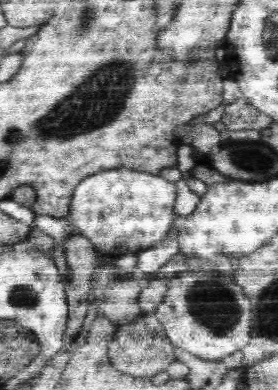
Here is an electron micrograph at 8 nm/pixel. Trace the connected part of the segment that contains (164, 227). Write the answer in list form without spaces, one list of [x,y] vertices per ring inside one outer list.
[[[110,168],[82,179],[74,189],[72,221],[76,225],[76,233],[65,222],[48,215],[34,213],[32,224],[58,238],[58,241],[76,234],[83,235],[100,255],[114,258],[137,255],[143,250],[177,240],[180,220],[175,209],[177,196],[177,183],[166,180],[160,174],[130,168]]]

